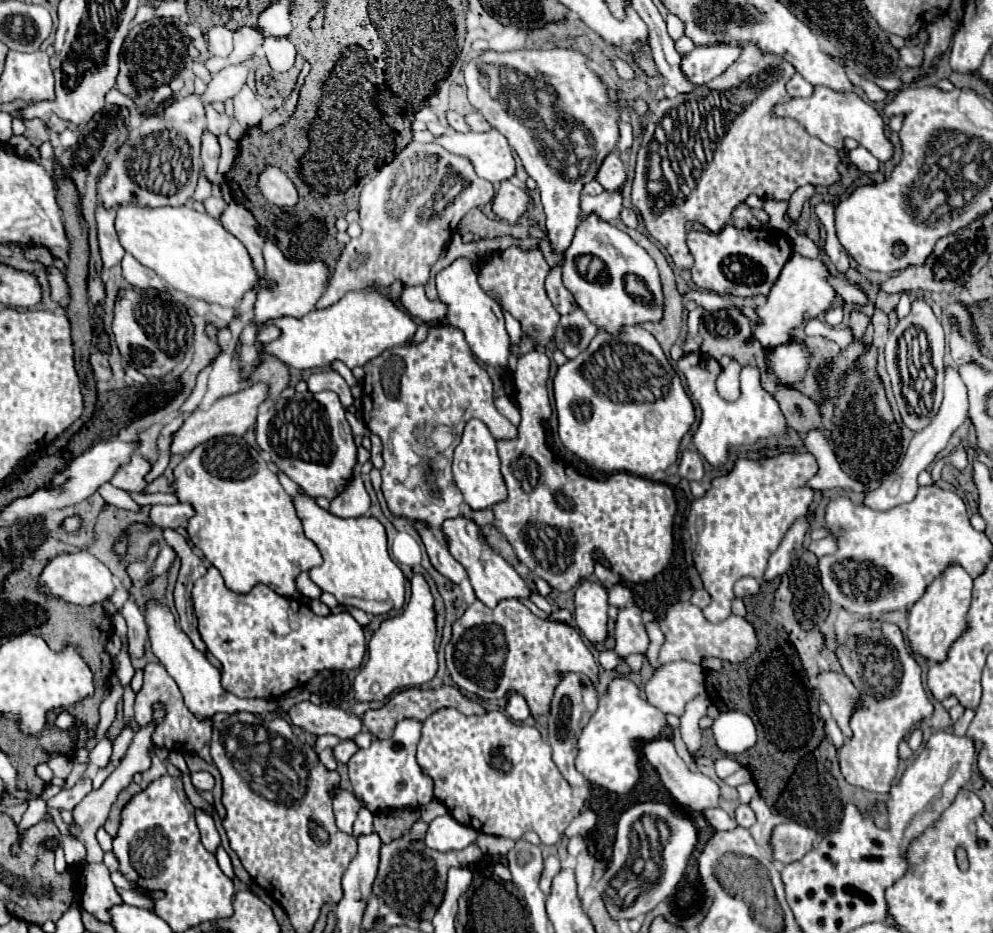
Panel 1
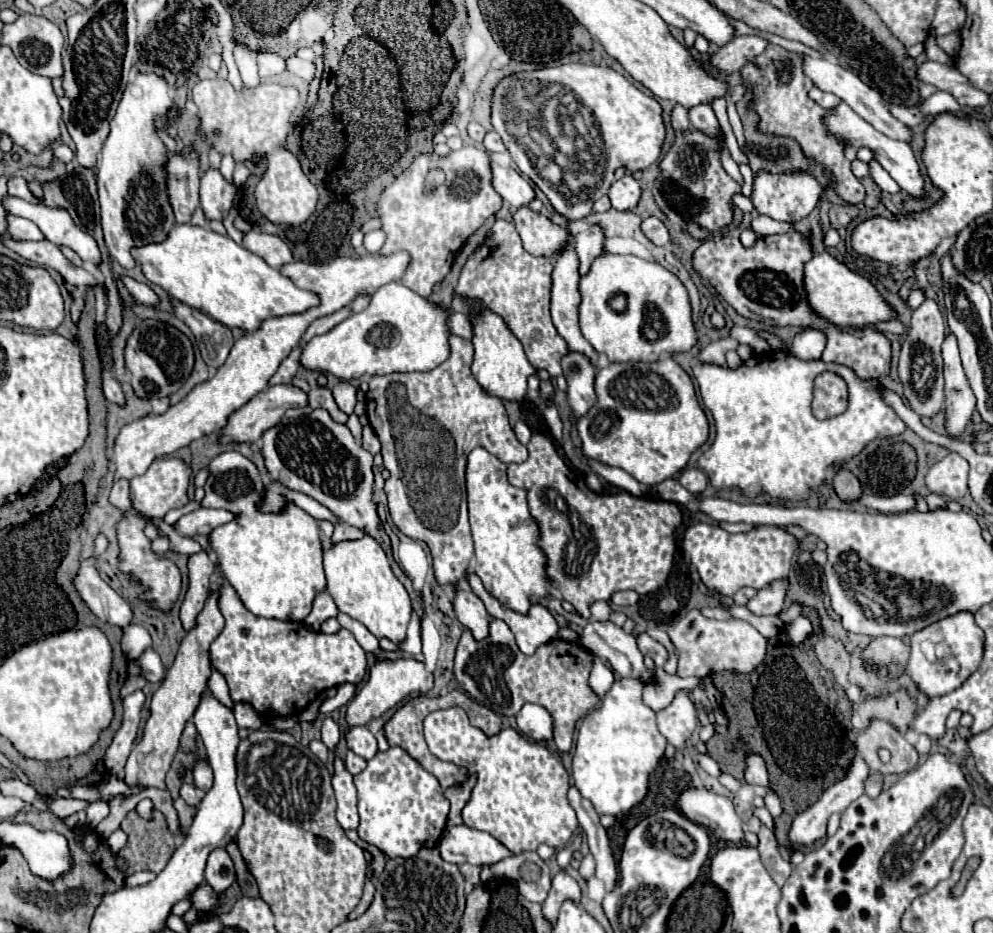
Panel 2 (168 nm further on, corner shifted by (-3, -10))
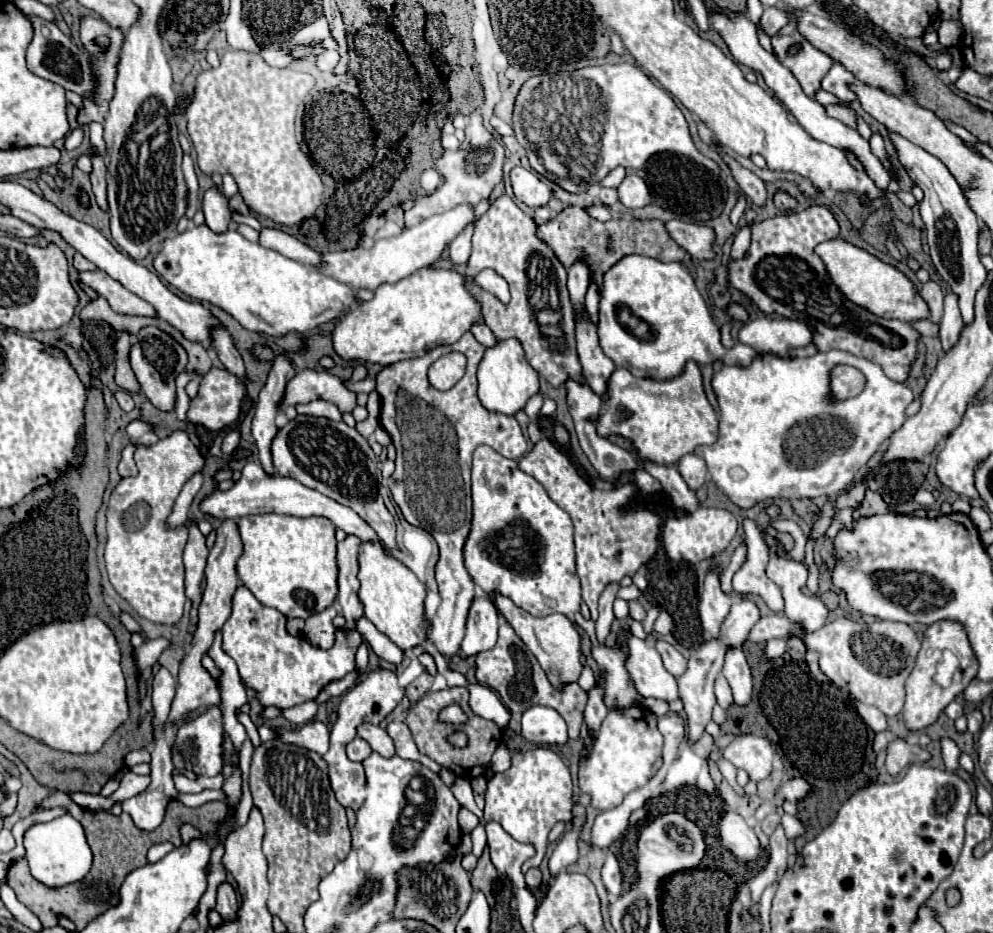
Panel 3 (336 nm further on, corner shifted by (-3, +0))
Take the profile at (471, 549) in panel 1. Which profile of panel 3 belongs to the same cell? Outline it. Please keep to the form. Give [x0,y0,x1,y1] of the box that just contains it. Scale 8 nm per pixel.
[491,593,581,687]

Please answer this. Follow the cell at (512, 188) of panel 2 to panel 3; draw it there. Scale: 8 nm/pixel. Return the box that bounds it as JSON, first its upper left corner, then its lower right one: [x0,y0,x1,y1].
[511,167,551,207]

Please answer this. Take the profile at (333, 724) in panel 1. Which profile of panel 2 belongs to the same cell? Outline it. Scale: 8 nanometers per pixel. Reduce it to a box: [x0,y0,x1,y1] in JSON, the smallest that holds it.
[345,727,379,759]

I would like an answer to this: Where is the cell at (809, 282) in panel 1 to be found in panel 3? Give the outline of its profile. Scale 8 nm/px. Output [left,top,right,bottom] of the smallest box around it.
[815,239,927,321]

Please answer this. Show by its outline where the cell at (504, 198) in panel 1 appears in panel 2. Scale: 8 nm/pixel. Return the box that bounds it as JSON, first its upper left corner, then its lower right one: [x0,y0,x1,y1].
[513,207,571,257]

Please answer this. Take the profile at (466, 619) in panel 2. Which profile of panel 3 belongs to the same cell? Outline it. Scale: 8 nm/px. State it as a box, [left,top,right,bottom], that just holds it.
[461,595,499,657]

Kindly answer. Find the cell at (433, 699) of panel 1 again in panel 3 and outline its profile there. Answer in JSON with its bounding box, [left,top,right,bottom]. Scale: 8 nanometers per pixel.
[407,687,501,779]

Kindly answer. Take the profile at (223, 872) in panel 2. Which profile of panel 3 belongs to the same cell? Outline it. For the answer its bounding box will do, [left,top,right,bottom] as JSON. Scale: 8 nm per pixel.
[215,881,237,917]

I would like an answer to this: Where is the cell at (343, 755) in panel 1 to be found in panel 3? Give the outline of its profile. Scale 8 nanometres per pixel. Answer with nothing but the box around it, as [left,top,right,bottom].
[347,737,373,763]

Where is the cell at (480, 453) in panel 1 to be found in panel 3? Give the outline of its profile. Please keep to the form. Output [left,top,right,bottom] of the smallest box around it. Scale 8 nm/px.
[465,445,581,617]

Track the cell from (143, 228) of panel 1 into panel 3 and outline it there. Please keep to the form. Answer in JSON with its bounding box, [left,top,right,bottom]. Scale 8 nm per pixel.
[153,223,355,335]

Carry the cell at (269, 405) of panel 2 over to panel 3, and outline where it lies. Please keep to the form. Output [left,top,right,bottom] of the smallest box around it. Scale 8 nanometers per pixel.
[279,369,355,411]

